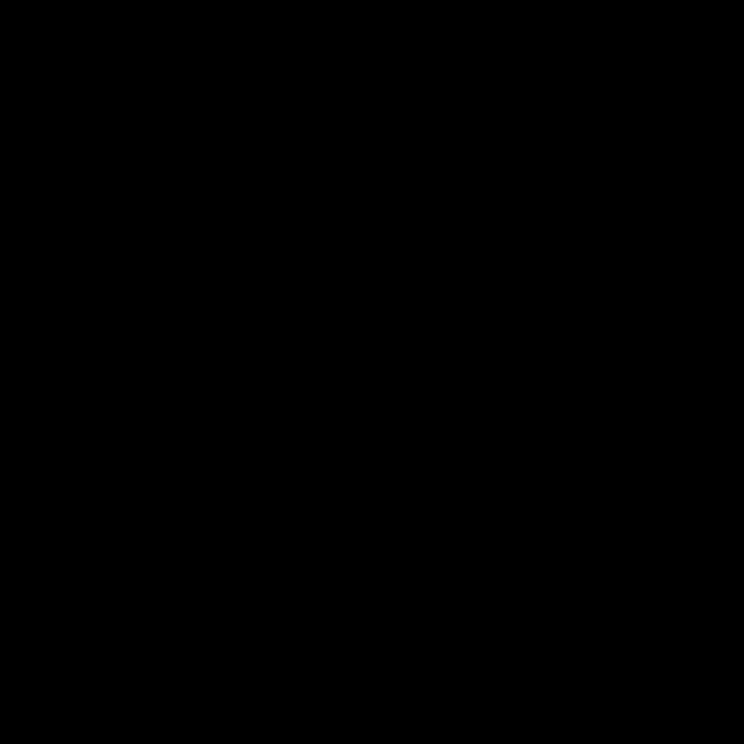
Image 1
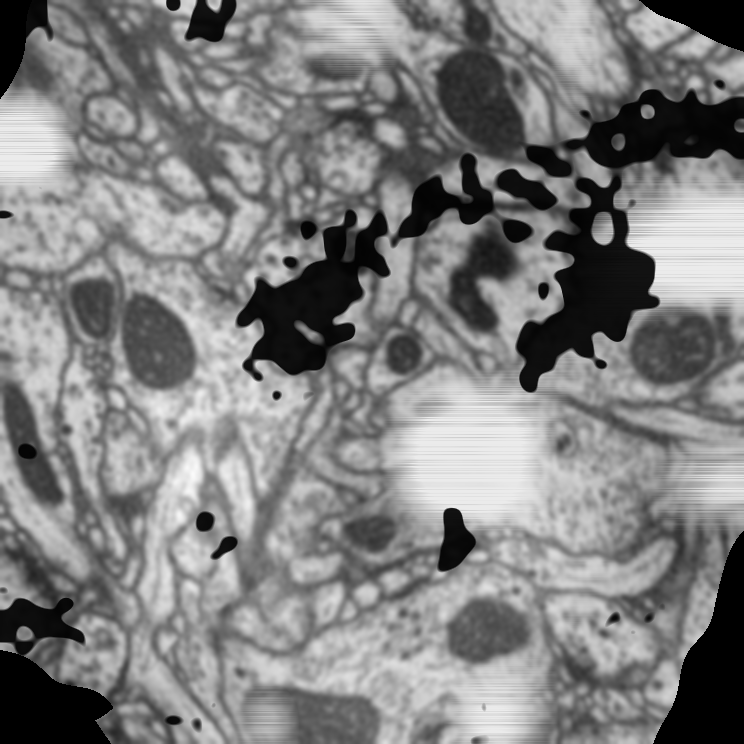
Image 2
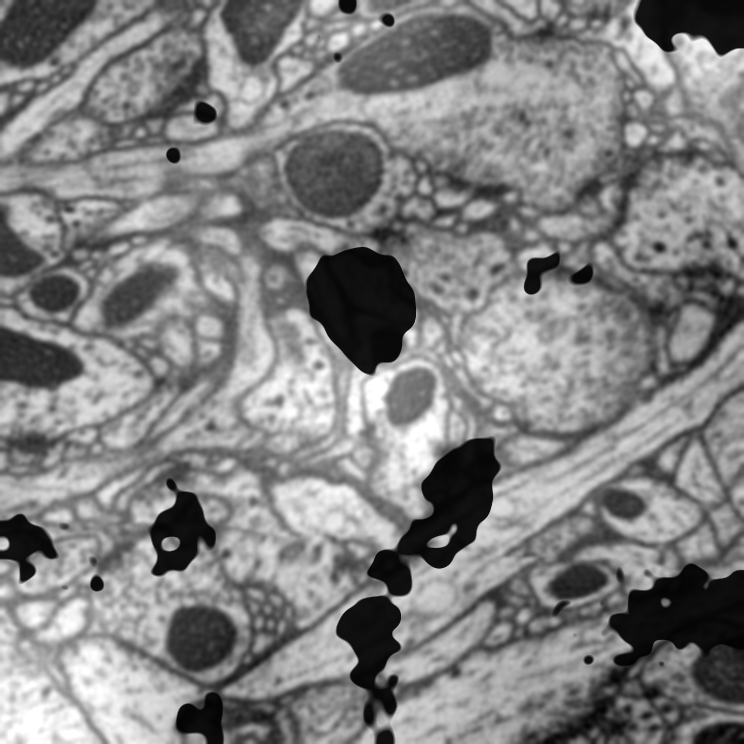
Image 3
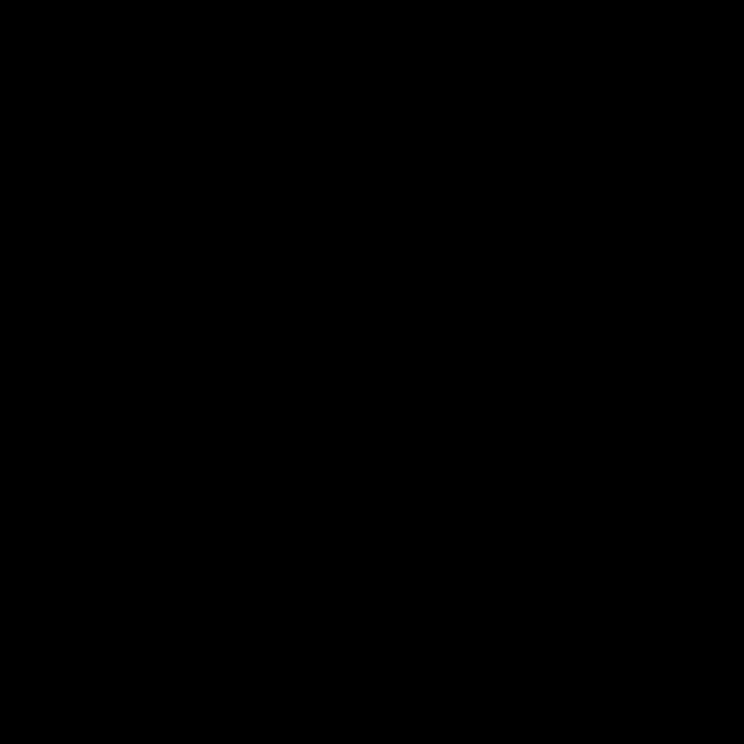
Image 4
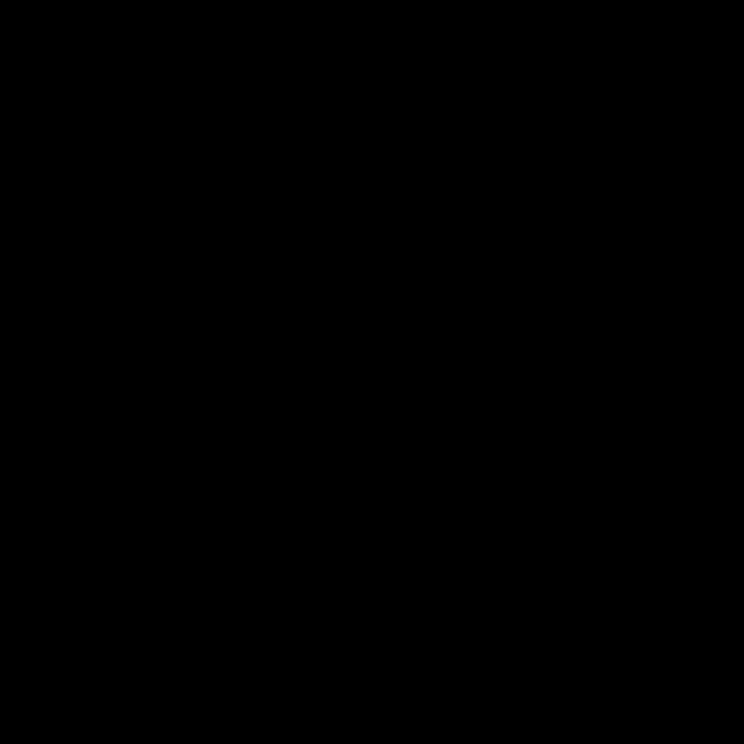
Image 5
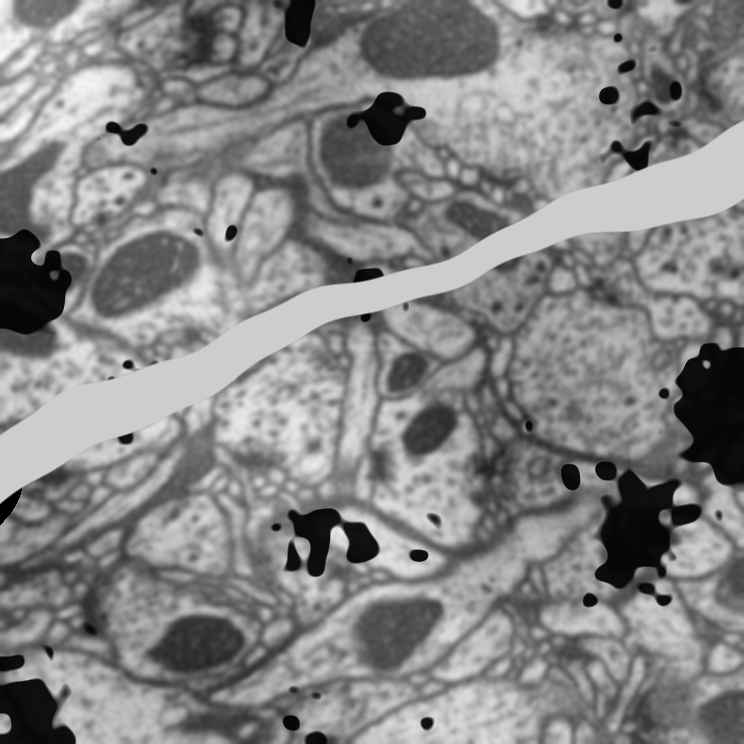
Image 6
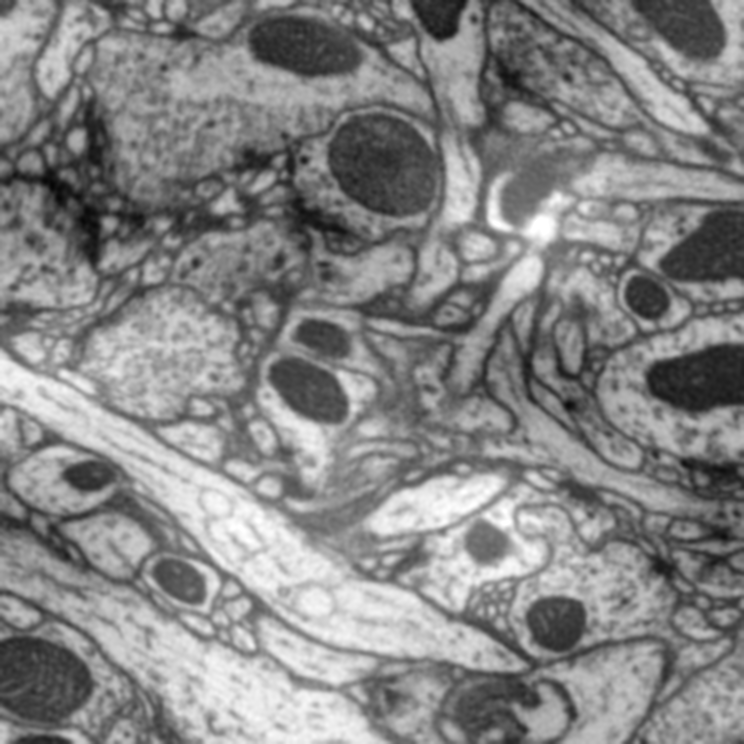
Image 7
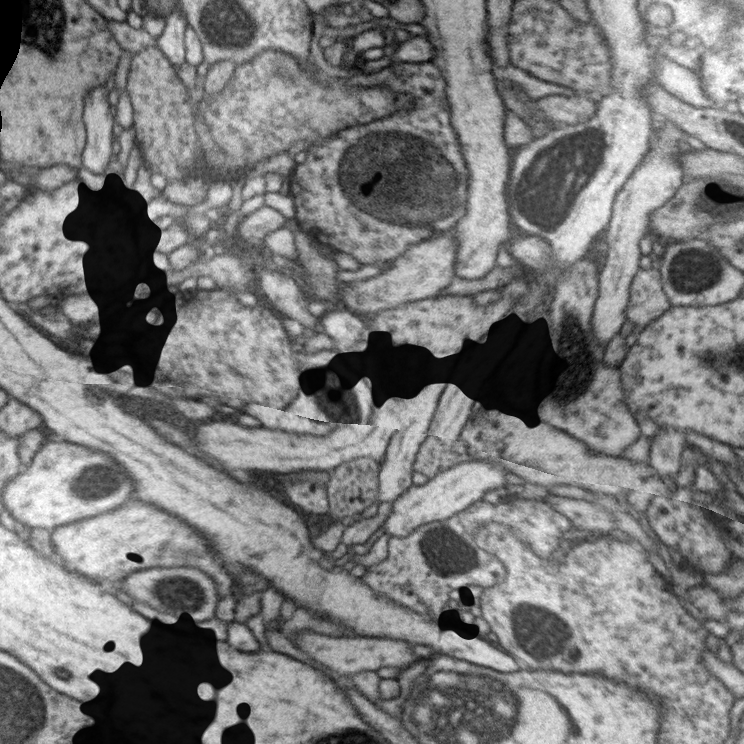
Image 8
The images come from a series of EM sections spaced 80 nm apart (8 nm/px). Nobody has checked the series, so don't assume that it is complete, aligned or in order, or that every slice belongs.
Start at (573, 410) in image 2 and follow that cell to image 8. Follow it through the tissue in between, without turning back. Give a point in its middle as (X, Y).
(210, 343)

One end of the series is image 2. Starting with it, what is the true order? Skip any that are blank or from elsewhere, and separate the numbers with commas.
2, 6, 3, 7, 8

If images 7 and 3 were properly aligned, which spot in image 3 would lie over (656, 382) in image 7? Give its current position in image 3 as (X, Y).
(69, 361)

